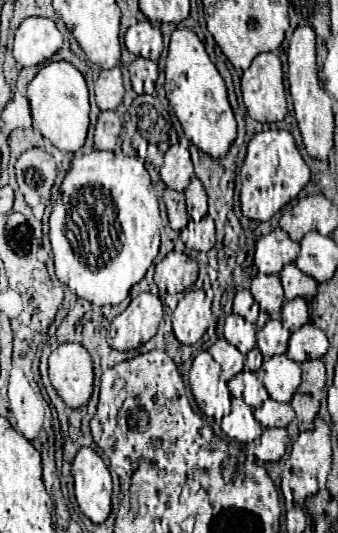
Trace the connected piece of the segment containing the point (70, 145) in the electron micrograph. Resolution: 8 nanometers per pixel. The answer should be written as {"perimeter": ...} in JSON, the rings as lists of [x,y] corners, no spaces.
{"perimeter":[[[50,62],[46,64],[34,80],[28,84],[28,100],[32,122],[40,134],[52,142],[62,152],[78,152],[84,146],[88,132],[88,88],[84,76],[70,62]]]}

